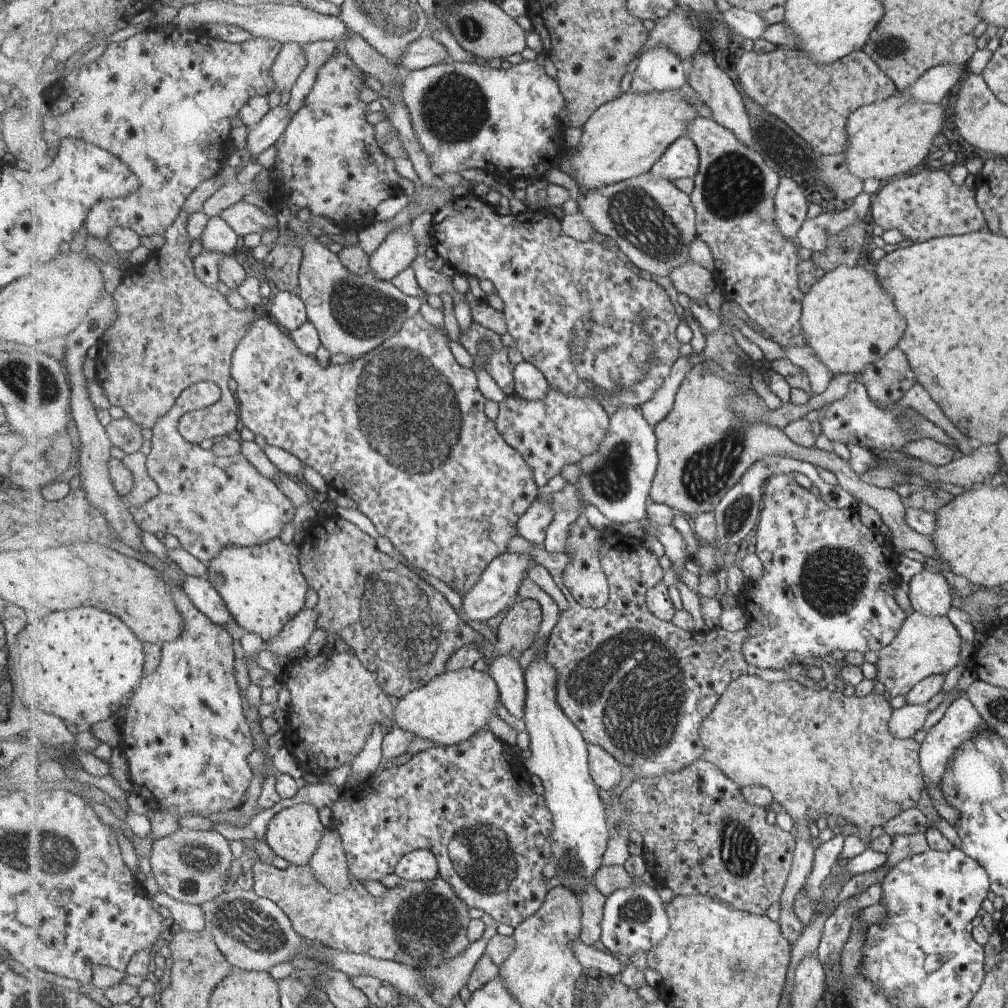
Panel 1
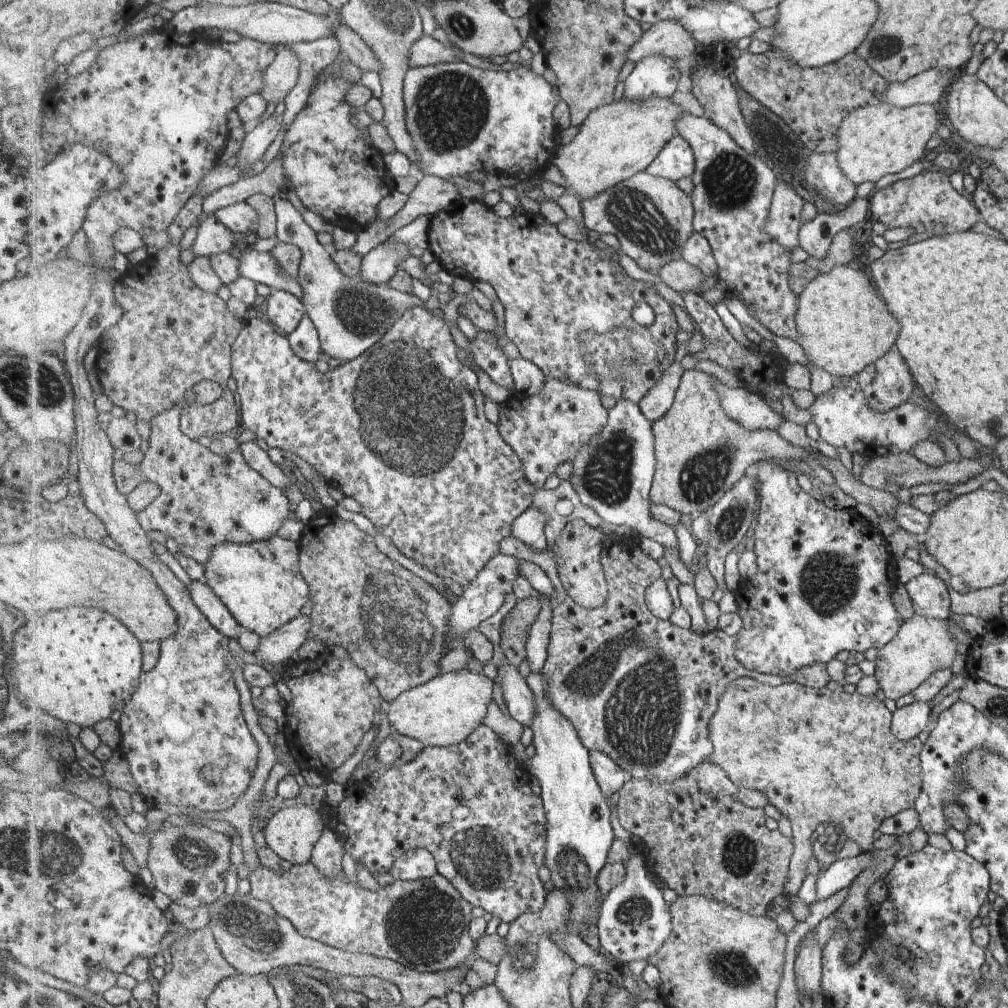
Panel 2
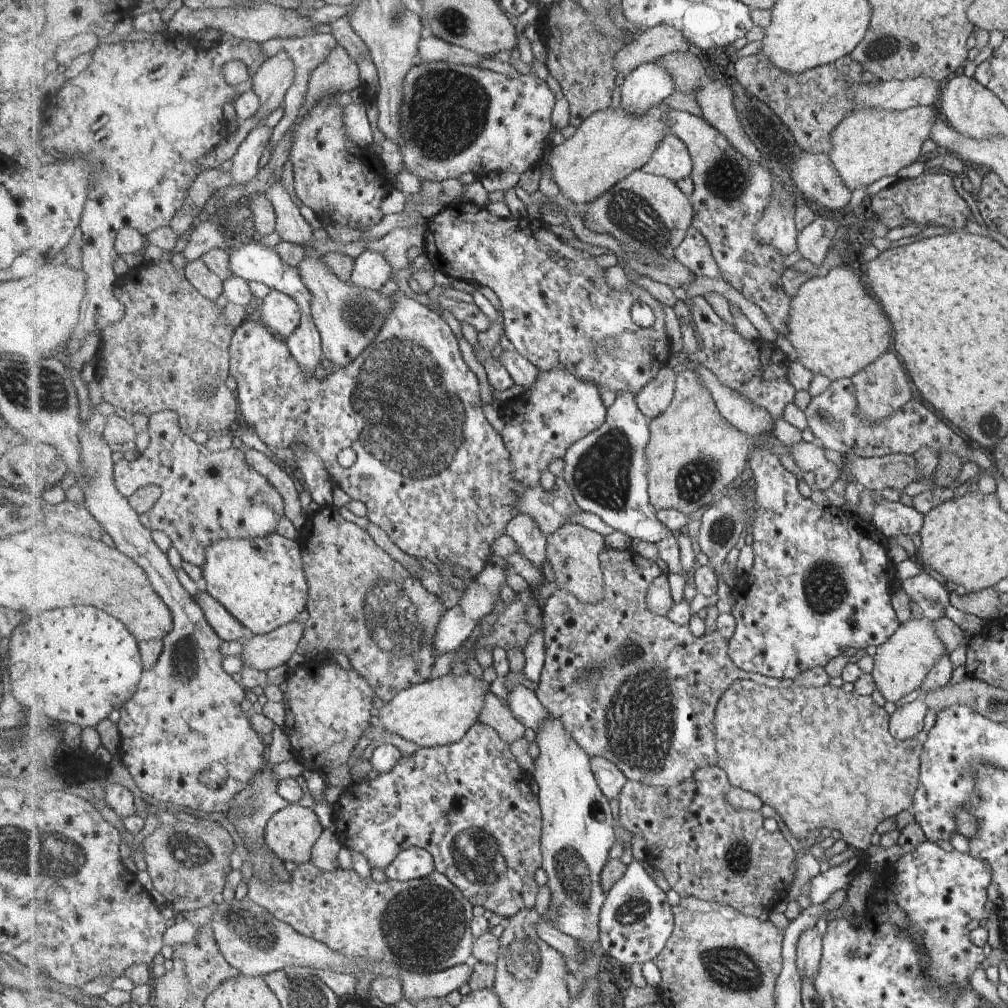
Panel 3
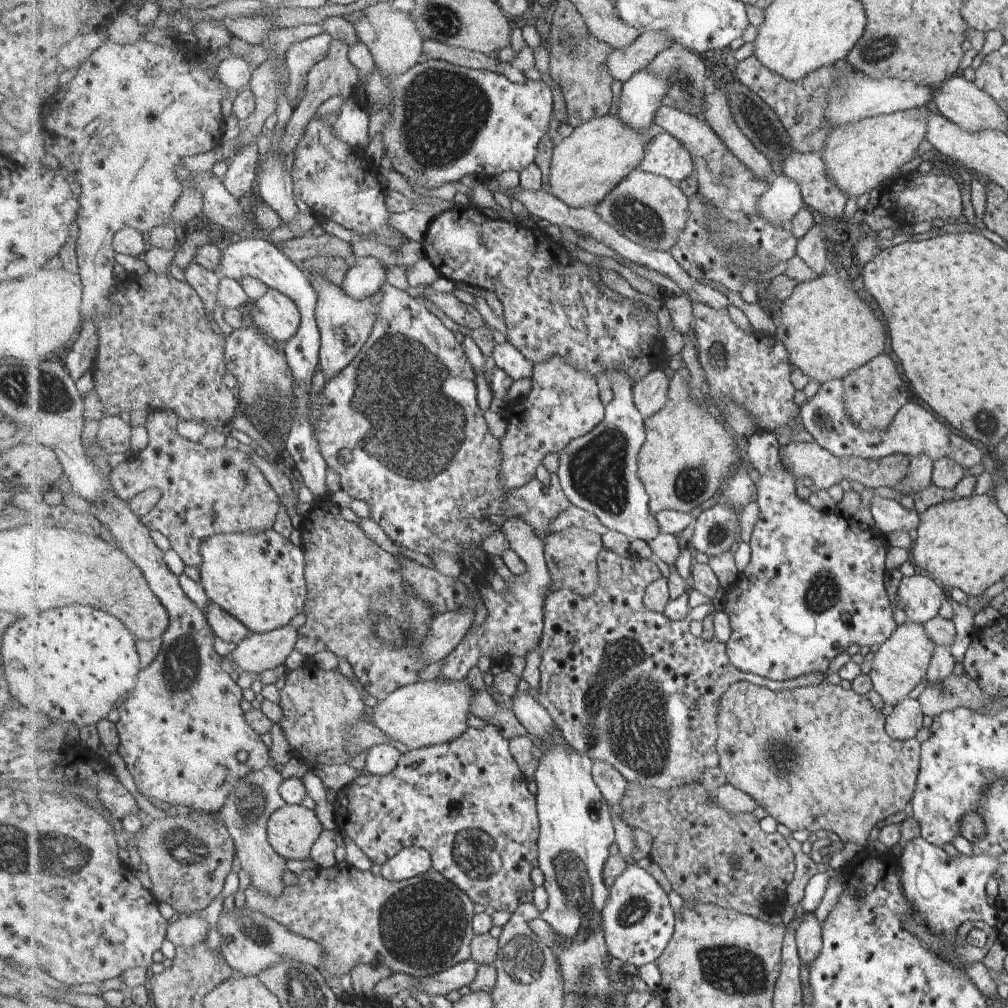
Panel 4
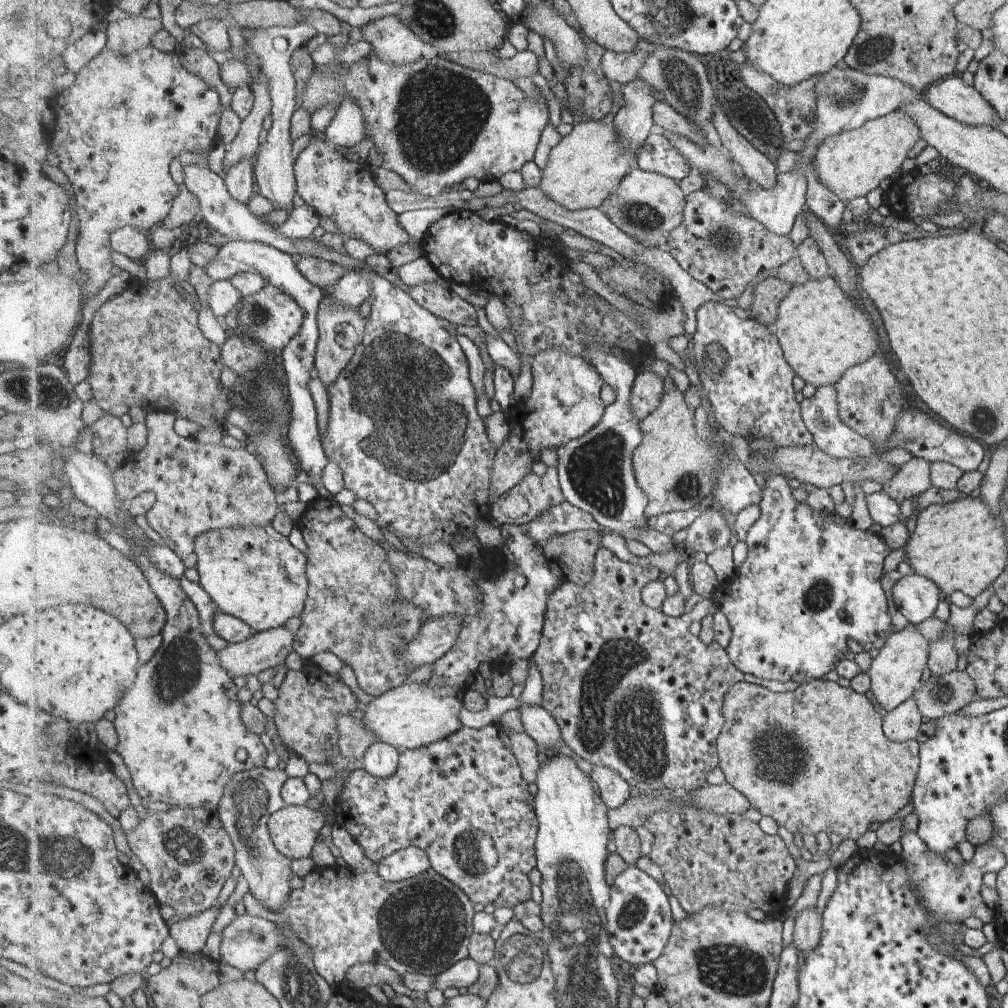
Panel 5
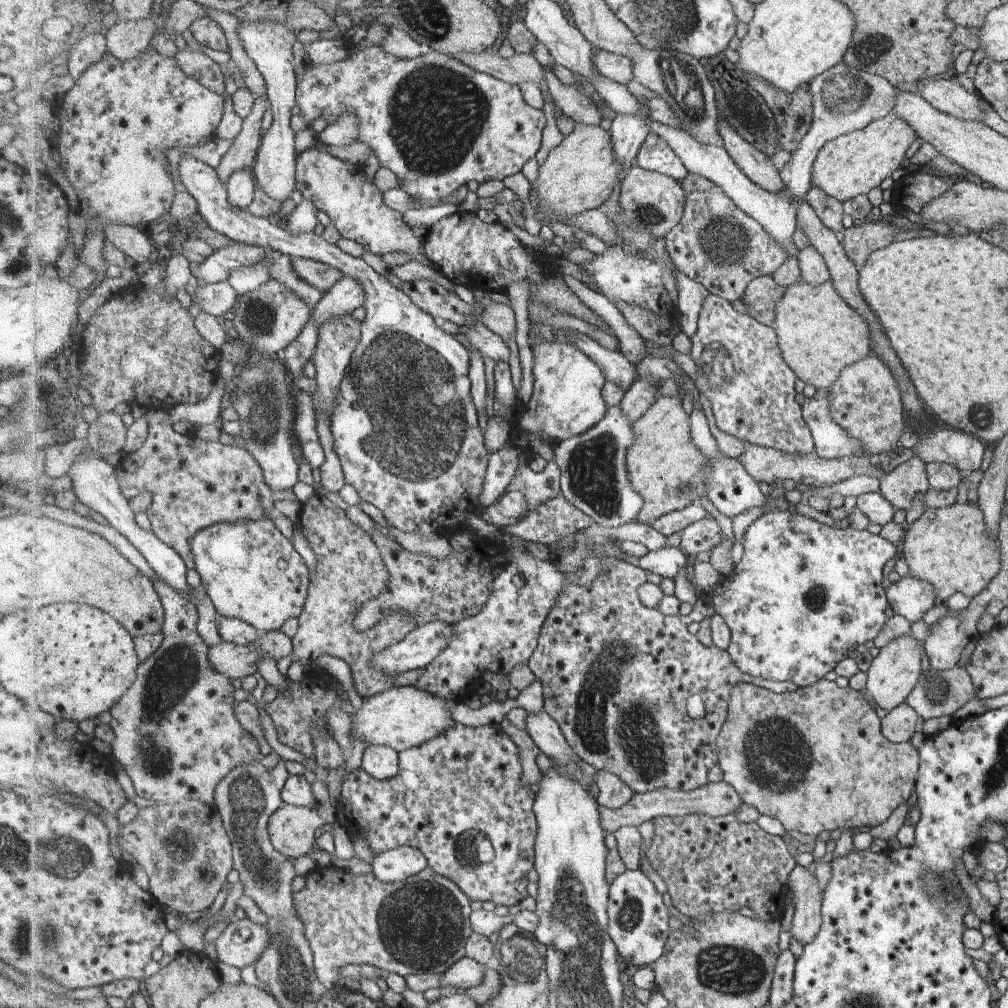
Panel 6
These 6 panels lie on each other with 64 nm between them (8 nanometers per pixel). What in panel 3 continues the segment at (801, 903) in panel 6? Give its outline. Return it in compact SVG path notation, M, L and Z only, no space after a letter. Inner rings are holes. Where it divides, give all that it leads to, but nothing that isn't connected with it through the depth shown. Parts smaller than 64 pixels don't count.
M818 926L809 927L803 932L798 945L798 968L801 975L814 982L821 967L824 940Z

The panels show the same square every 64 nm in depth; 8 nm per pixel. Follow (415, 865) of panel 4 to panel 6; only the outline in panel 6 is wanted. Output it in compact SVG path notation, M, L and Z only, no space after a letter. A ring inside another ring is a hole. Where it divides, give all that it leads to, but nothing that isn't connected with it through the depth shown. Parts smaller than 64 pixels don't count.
M401 846L374 856L372 873L386 883L400 883L423 874L429 867L427 856L421 849Z

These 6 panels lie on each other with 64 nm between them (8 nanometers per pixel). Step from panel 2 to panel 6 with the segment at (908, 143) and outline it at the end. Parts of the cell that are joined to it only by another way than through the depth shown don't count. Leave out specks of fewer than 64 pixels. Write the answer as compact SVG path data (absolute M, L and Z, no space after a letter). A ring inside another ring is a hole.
M889 111L861 130L851 131L829 140L815 159L812 184L843 203L857 196L869 194L875 186L888 179L889 174L901 164L905 150L915 137L913 128L896 113Z

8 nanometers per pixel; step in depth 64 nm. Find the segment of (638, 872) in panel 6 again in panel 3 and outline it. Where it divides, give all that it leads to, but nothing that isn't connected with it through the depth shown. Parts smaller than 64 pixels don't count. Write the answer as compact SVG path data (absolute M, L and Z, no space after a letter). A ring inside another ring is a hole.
M633 860L625 876L608 893L600 913L600 944L602 954L608 954L622 965L642 964L655 960L673 936L676 919L665 890L649 876L643 861Z

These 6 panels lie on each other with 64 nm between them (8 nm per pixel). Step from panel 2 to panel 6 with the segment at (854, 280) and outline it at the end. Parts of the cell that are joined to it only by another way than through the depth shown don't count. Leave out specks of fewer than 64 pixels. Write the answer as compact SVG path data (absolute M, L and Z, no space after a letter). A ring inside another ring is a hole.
M832 279L821 286L788 286L783 300L777 304L773 327L787 364L806 385L816 388L830 389L845 368L872 354L873 340L867 320L843 300Z

